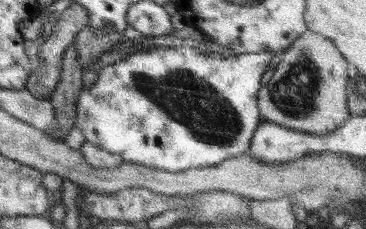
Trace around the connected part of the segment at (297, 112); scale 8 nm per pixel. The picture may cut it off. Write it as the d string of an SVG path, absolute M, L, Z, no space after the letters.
M304 31L288 48L282 60L271 69L257 94L262 119L286 128L312 134L324 134L342 126L350 115L346 105L348 61L323 34Z

